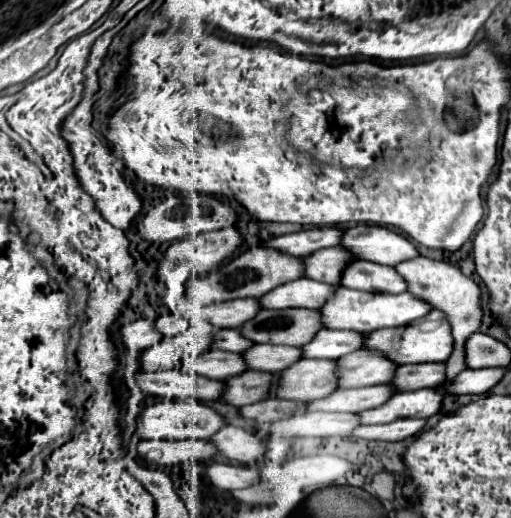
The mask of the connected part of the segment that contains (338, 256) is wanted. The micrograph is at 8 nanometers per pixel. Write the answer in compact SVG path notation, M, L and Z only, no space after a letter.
M326 247L320 251L314 251L312 255L306 255L308 267L304 269L304 275L314 281L338 285L342 269L352 261L352 255L344 251L344 247Z

